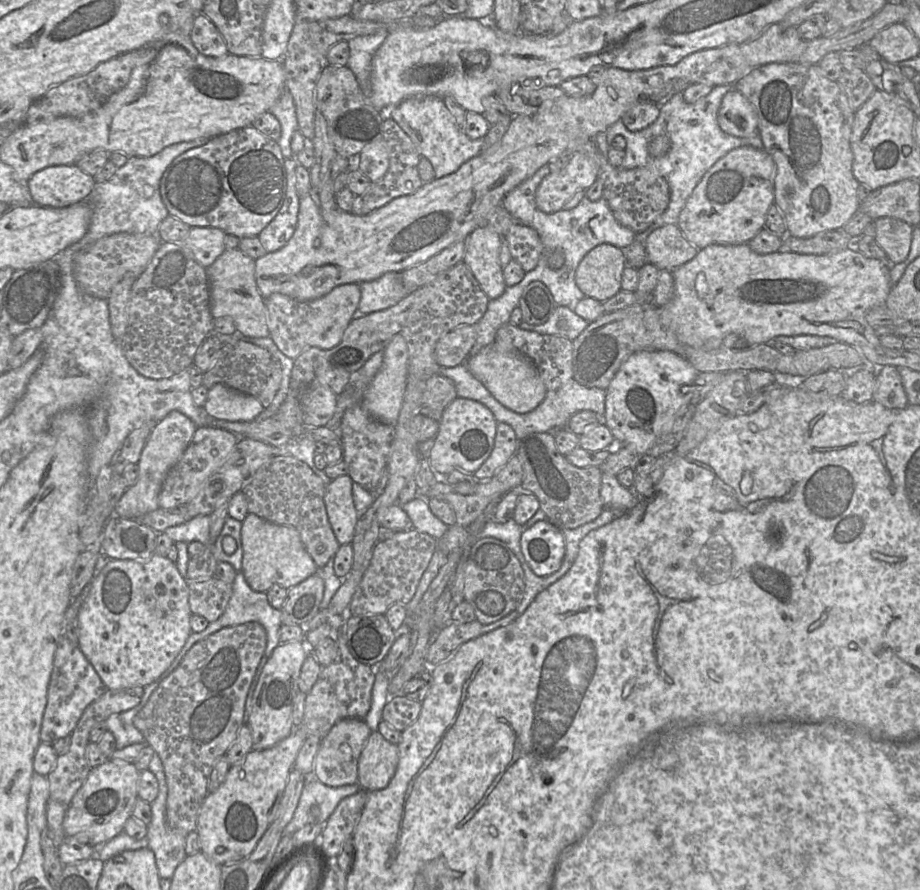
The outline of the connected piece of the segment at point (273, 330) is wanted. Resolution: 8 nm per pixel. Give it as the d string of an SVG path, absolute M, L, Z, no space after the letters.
M343 284L328 294L309 301L300 301L280 293L265 298L269 336L277 348L291 359L297 358L310 347L331 349L338 345L343 333L353 320L361 315L357 312L361 298L359 284Z

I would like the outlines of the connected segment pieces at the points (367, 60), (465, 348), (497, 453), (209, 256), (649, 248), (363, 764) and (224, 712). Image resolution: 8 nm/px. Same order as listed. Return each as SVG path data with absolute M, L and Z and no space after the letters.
M382 30L371 35L357 36L347 41L350 57L346 66L354 73L364 93L368 92L373 56L387 35L388 30Z
M475 324L458 327L440 338L435 348L435 359L441 367L464 364L476 342Z
M498 422L494 448L488 459L473 475L479 480L493 477L516 454L517 445L518 438L513 428L504 422Z
M190 227L184 239L185 247L205 269L225 250L226 233L214 227Z
M673 224L656 228L643 244L648 263L660 271L673 271L693 259L699 250L684 237L677 225Z
M378 731L369 736L358 760L358 784L361 790L376 791L388 786L399 761L398 746L388 742Z
M248 622L232 627L222 628L221 630L209 635L207 638L194 644L183 657L179 666L160 682L158 687L153 691L144 707L139 711L134 719L135 727L143 734L146 744L150 745L159 755L164 766L166 783L168 788L167 794L167 820L168 825L182 834L189 834L196 831L198 814L201 805L208 795L208 780L211 771L216 762L226 755L228 748L235 741L240 727L245 724L245 705L249 690L253 684L259 664L264 656L267 646L267 633L263 625L258 622Z

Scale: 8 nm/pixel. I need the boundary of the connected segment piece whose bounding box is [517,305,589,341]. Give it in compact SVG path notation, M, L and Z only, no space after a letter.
M557 305L552 316L544 324L533 325L523 321L517 327L545 335L559 335L573 341L588 325L587 320L573 312L569 307Z

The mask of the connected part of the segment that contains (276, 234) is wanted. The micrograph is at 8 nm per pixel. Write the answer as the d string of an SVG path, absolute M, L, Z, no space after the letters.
M295 158L285 159L288 171L288 190L285 202L273 220L257 236L266 252L284 247L293 236L298 219L299 196L296 190L295 168L300 165Z

